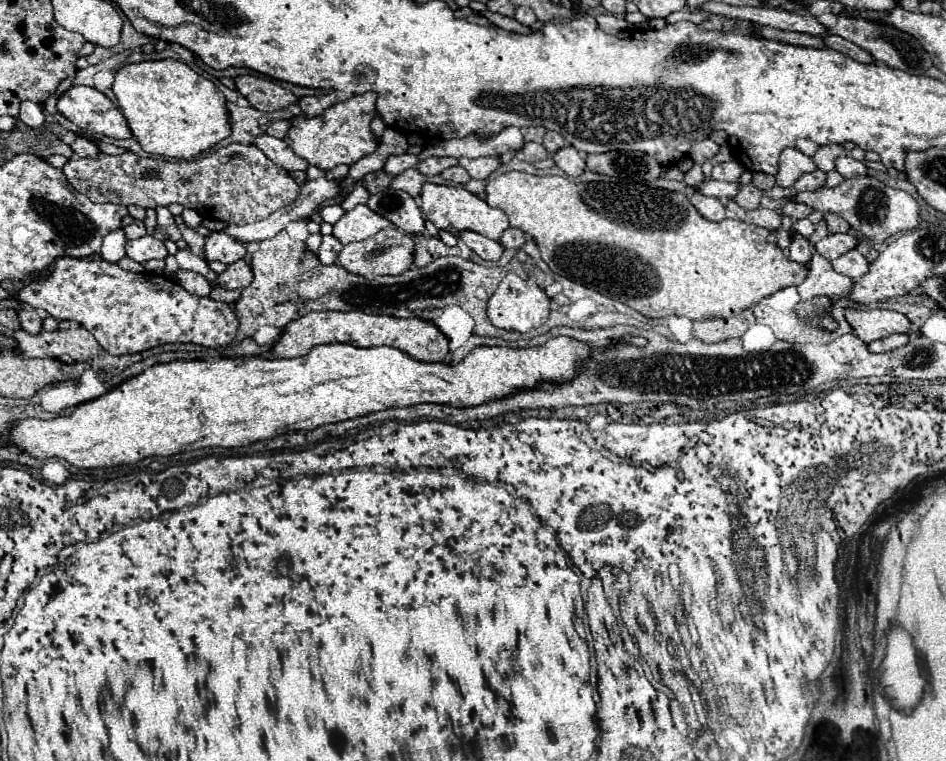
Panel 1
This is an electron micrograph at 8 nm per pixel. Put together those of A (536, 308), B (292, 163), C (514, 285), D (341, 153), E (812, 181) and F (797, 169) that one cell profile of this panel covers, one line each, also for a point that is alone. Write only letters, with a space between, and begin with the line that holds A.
A C
B
D
E
F

